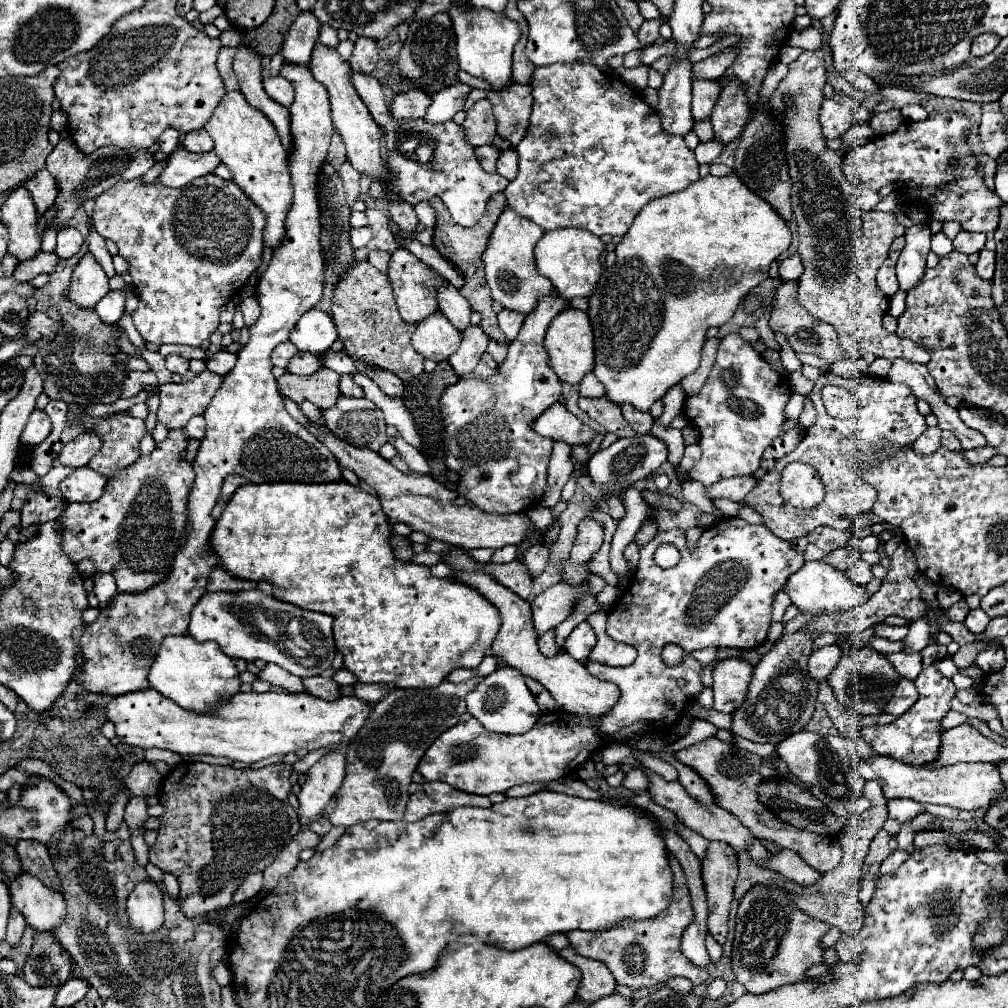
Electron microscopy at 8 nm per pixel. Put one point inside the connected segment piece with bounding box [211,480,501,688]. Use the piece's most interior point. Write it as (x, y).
(327, 546)

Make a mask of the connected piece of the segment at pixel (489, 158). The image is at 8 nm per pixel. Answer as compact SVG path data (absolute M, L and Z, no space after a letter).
M479 146L479 148L477 148L479 162L481 162L483 170L489 172L489 174L495 172L495 164L497 164L497 160L499 160L499 154L501 154L501 150L495 148L495 146Z

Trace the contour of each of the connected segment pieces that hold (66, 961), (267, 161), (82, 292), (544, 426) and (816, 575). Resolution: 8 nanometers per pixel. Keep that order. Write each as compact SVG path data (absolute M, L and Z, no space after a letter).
M37 932L31 954L21 976L31 986L51 986L67 982L71 974L71 956L53 936L53 932Z
M231 90L217 104L205 130L215 142L217 156L233 172L233 182L239 184L239 188L243 188L243 192L267 214L265 244L275 248L285 234L285 216L293 200L291 176L285 160L287 150L283 148L275 126L261 110L253 108L239 90Z
M85 252L73 270L69 298L77 306L93 308L107 292L109 292L109 278L105 276L101 264L93 258L93 254Z
M561 404L549 406L533 422L531 428L539 436L545 436L545 438L551 438L551 440L561 440L561 442L567 442L567 444L589 444L591 438L597 434Z
M807 562L799 572L789 576L785 584L785 592L789 594L791 604L799 608L799 612L813 614L813 616L847 612L869 600L869 592L863 586L851 584L849 576L843 570L837 570L827 562Z

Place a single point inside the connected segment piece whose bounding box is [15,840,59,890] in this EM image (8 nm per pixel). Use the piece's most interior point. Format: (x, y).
(35, 859)

